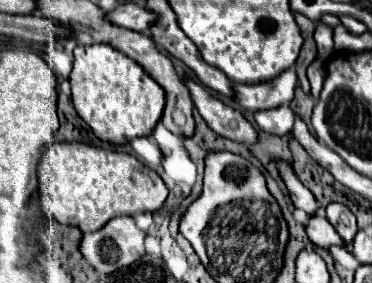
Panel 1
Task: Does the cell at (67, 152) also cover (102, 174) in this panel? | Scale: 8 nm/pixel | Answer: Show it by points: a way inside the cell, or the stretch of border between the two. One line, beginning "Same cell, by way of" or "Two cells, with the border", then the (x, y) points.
Same cell, by way of (90, 160)

